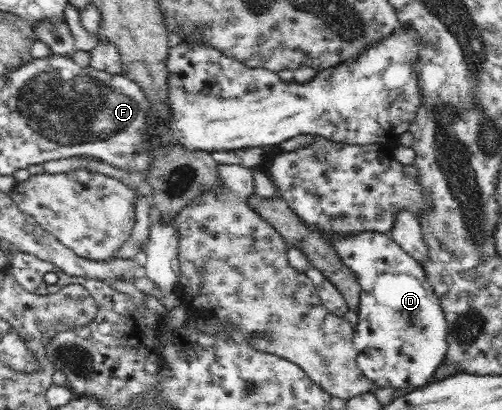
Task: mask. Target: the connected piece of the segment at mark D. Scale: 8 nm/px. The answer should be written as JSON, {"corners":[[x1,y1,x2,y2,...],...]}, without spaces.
{"corners":[[362,231,350,237,339,237,335,233,331,235,326,232,323,237,338,251,340,260,354,272,361,285,359,320,355,327,353,344,357,351,357,365,362,374,378,388,420,388,430,384,432,375,446,361,447,321,440,300,434,294,434,287,426,280,426,273,421,265,394,242,391,232]]}

